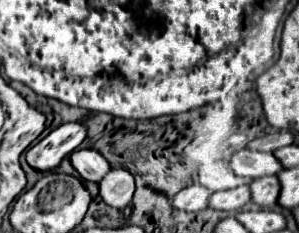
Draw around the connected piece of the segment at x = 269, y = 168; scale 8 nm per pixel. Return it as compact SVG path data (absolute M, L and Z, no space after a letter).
M240 150L236 152L230 160L228 160L228 168L236 174L236 176L244 176L244 178L260 178L260 176L268 176L268 174L276 174L282 170L282 164L278 164L278 160L274 160L274 154L268 152L254 152L254 150Z

